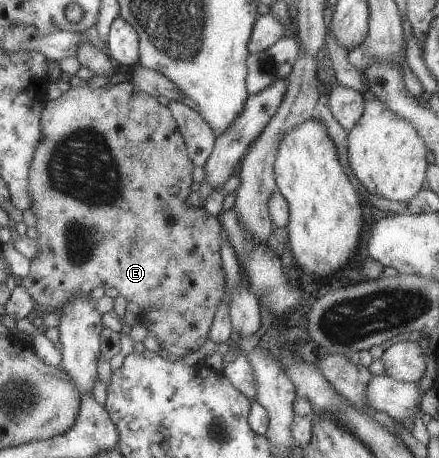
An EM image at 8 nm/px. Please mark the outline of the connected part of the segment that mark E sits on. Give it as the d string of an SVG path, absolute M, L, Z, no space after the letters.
M128 80L125 83L119 84L109 84L104 87L93 88L88 85L85 87L71 87L68 92L62 93L59 99L54 100L45 100L45 105L41 110L41 129L42 129L42 138L40 139L38 148L34 153L34 158L31 164L31 169L29 172L29 185L32 199L32 206L30 210L34 211L34 214L37 216L37 223L35 227L39 232L39 237L36 238L39 244L38 256L31 262L31 269L27 277L23 278L22 286L30 293L30 296L43 306L44 309L48 312L56 312L59 315L61 314L62 307L69 301L69 298L74 293L88 293L96 288L97 286L103 286L104 288L114 287L118 289L118 292L127 300L127 302L134 302L139 306L139 320L144 322L149 328L150 335L158 340L159 345L162 349L167 350L170 354L174 354L180 360L186 354L196 352L196 350L202 350L204 343L208 340L208 335L216 314L218 307L224 302L224 296L227 292L225 272L222 268L222 259L220 258L220 246L222 246L222 230L221 222L218 221L217 217L213 217L206 212L204 207L193 207L188 204L188 195L191 193L190 185L192 184L192 172L194 172L195 164L192 162L192 159L189 157L187 146L185 140L183 139L182 133L179 131L176 119L171 113L171 110L167 106L163 106L158 102L156 97L153 97L151 94L136 88L136 85Z

